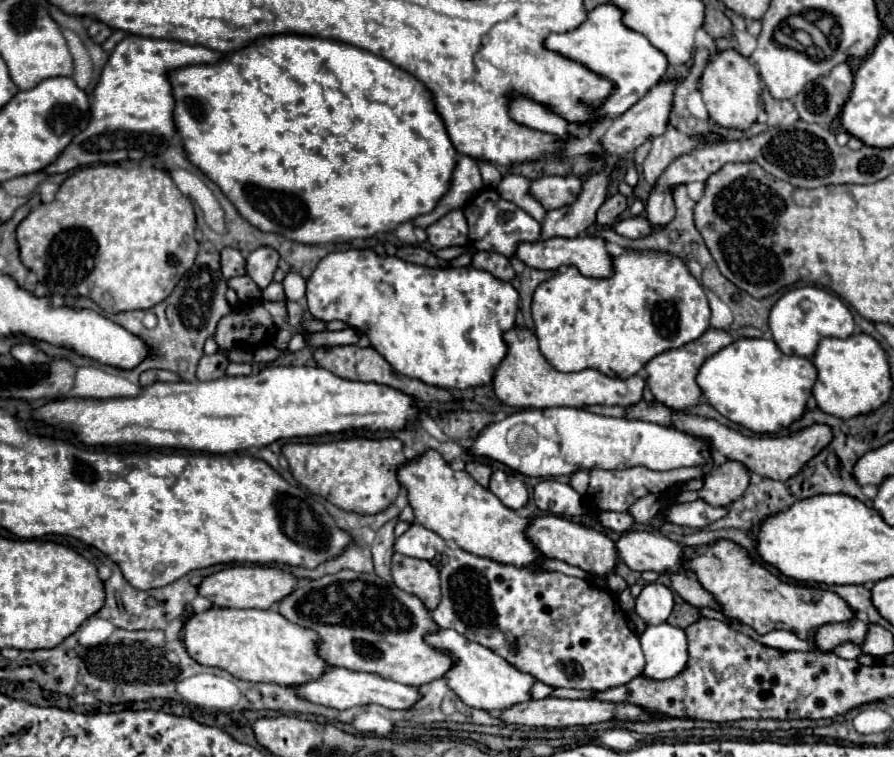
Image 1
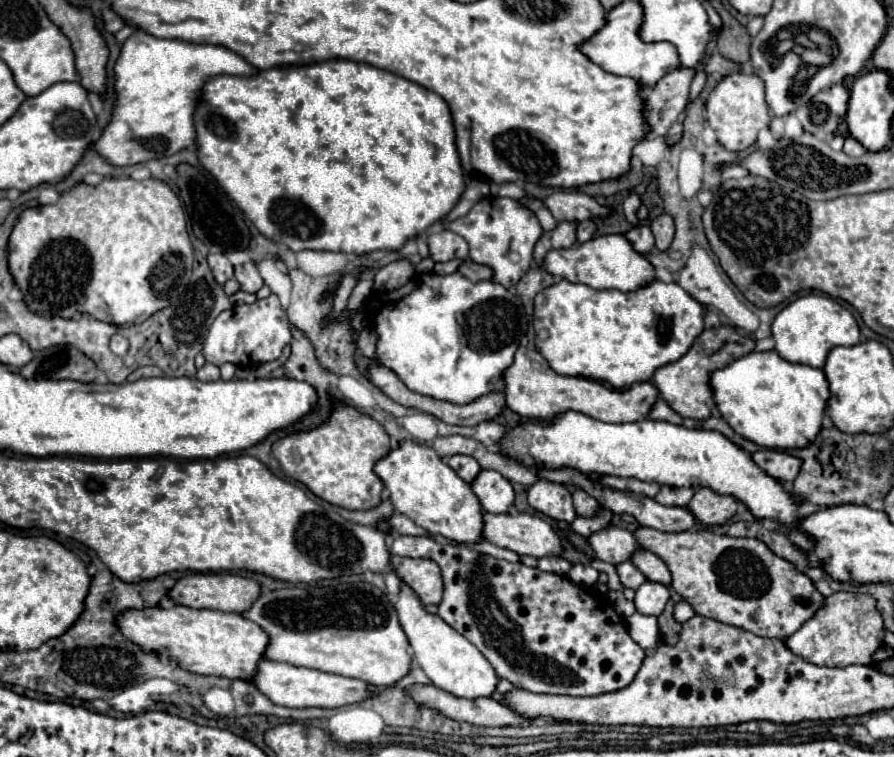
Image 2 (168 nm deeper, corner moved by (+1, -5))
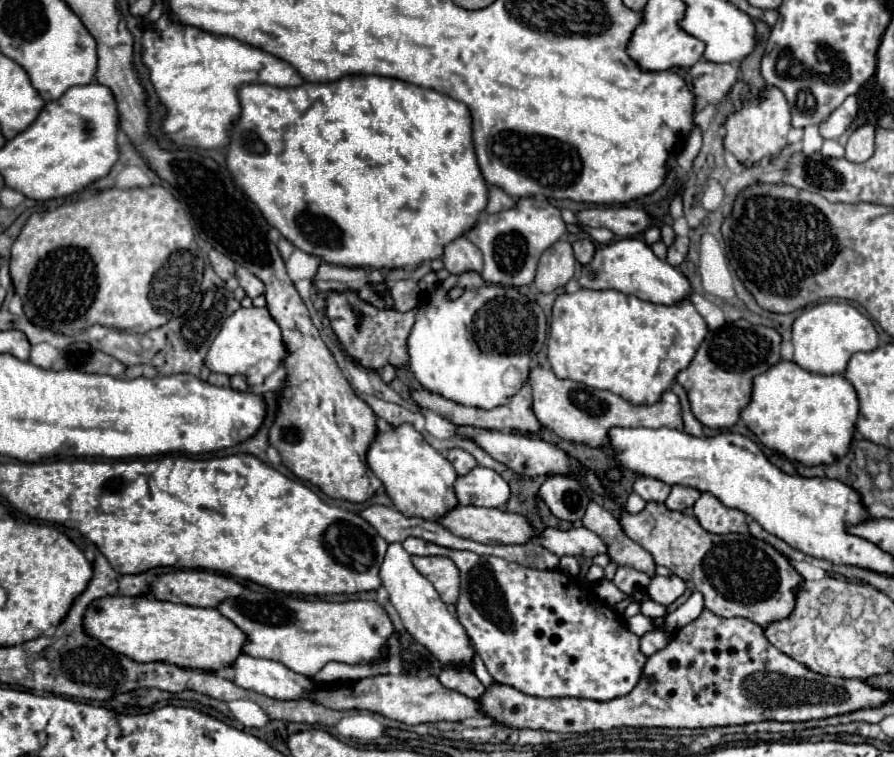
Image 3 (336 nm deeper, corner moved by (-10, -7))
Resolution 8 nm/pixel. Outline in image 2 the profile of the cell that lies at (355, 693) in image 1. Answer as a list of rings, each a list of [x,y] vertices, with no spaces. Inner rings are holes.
[[[260,661],[256,667],[256,673],[252,675],[252,685],[260,689],[272,703],[282,707],[342,707],[350,703],[360,703],[362,699],[370,697],[368,685],[360,679],[350,677],[336,677],[332,673],[306,669],[306,667],[292,667],[286,663],[272,663],[272,661]]]

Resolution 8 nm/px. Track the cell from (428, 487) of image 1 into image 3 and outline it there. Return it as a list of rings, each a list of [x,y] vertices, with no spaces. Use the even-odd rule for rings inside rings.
[[[409,423],[393,429],[391,433],[379,431],[367,453],[367,465],[383,481],[393,505],[407,517],[437,521],[459,505],[453,487],[459,475],[451,463],[439,451],[435,451]]]

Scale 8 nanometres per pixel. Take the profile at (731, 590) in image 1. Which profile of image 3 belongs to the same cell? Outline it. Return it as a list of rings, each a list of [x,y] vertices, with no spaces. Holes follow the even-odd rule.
[[[647,503],[647,507],[637,513],[629,515],[623,513],[619,519],[623,523],[623,531],[635,539],[641,547],[645,547],[657,565],[669,567],[677,577],[693,581],[695,589],[703,593],[705,597],[705,609],[713,611],[719,617],[745,617],[761,627],[767,627],[775,621],[787,619],[797,603],[797,589],[803,583],[803,577],[795,571],[795,567],[787,561],[785,555],[781,555],[773,545],[755,539],[751,535],[741,533],[729,533],[729,535],[715,535],[705,531],[695,517],[689,517],[679,511],[669,511],[663,503]]]

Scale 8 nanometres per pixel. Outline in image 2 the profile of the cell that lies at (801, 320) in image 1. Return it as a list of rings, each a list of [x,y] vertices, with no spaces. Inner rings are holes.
[[[804,295],[788,303],[776,315],[772,323],[772,337],[776,341],[776,351],[782,359],[808,367],[824,367],[832,347],[852,347],[860,343],[860,329],[852,313],[844,309],[836,299],[826,295]]]

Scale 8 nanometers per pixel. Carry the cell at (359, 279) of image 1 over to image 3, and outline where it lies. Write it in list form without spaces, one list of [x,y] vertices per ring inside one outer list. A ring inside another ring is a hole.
[[[439,285],[429,291],[427,299],[417,307],[415,325],[407,337],[407,367],[423,389],[431,393],[443,395],[459,405],[493,409],[507,403],[507,399],[523,387],[529,377],[533,355],[545,343],[545,333],[547,319],[543,309],[529,297],[521,295],[515,287],[483,285],[479,289],[465,289],[459,299],[449,299],[449,291]]]

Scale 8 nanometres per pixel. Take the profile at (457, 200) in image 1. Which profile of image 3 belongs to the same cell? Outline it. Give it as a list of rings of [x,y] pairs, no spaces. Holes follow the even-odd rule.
[[[489,185],[489,197],[487,197],[485,213],[495,213],[495,211],[501,211],[501,209],[507,209],[507,207],[511,207],[511,203],[515,203],[513,197],[509,197],[509,195],[507,195],[505,191],[501,191],[499,187]]]

